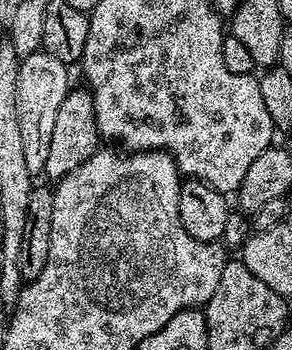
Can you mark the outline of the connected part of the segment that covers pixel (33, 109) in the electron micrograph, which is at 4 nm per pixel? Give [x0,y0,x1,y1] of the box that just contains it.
[17,52,69,176]

